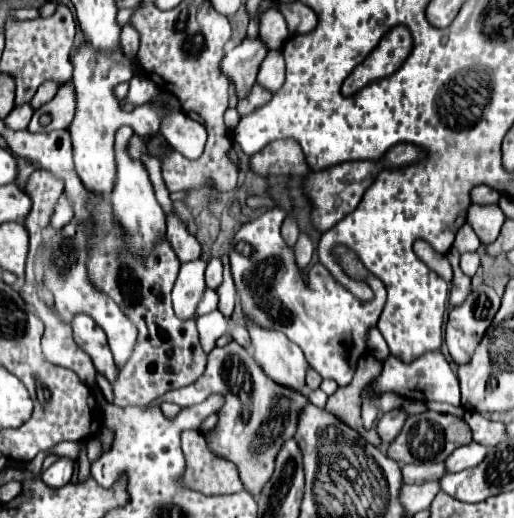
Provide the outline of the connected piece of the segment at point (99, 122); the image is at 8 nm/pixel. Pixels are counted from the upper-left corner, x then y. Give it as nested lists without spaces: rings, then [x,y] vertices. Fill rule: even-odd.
[[[89,44],[81,46],[77,50],[77,56],[73,58],[73,82],[77,92],[77,114],[73,124],[69,126],[71,140],[73,140],[73,160],[75,170],[83,184],[93,192],[109,194],[113,190],[115,182],[115,158],[113,158],[113,136],[119,126],[128,125],[139,136],[151,136],[159,132],[161,120],[171,112],[183,112],[181,102],[175,96],[165,98],[159,94],[155,100],[145,102],[137,106],[133,112],[123,112],[117,104],[117,98],[113,94],[113,88],[119,82],[131,80],[131,60],[121,54],[105,56],[95,52]]]

